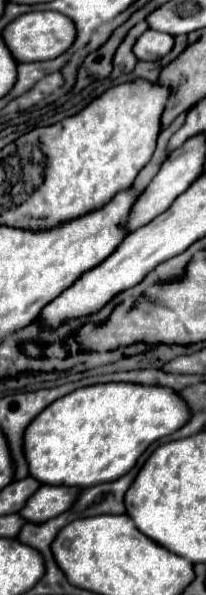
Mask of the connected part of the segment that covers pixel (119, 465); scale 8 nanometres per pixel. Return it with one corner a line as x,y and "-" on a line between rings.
100,383
76,389
48,405
24,433
24,453
30,475
44,485
92,487
126,475
138,457
158,439
172,435
186,423
186,403
170,387
142,387
140,383

